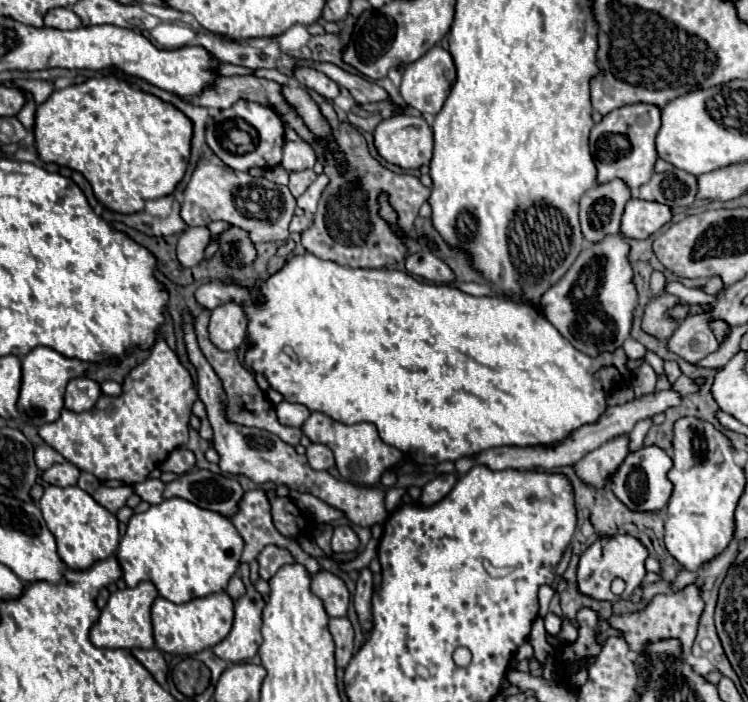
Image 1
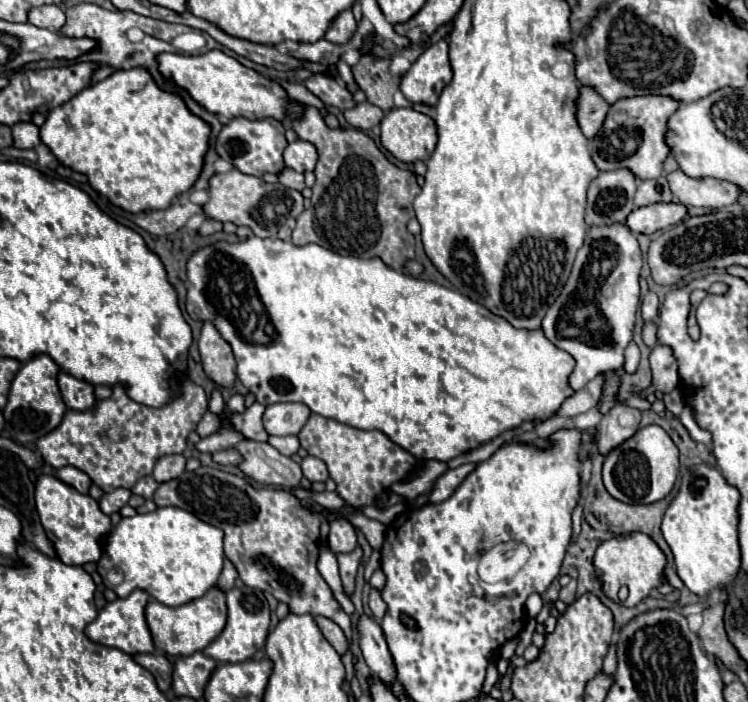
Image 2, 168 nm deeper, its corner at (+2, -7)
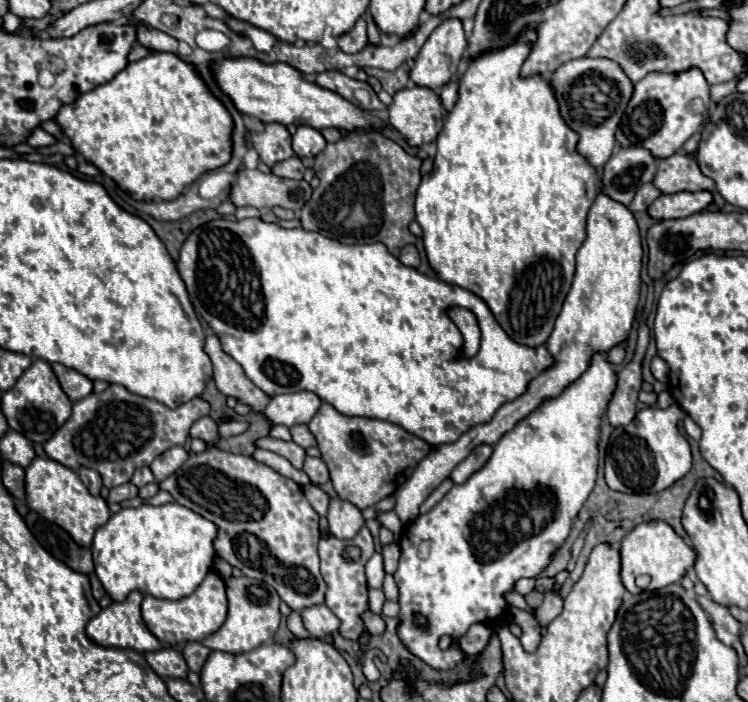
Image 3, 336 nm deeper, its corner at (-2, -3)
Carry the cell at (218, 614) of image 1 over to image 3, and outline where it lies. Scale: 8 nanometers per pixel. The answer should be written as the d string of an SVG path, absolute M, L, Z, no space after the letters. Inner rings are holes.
M210 571L206 579L200 583L200 587L184 599L166 601L166 599L156 599L152 595L146 595L142 601L144 623L160 639L160 643L166 643L172 647L188 641L202 641L208 635L216 633L226 619L226 611L228 611L228 601L226 601L224 581L214 571Z

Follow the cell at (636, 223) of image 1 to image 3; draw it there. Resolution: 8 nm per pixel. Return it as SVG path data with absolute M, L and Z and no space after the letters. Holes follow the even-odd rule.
M682 191L674 195L660 195L648 207L648 215L656 221L680 219L680 217L688 217L692 213L706 209L710 203L712 203L712 195L708 191L698 191L698 193Z

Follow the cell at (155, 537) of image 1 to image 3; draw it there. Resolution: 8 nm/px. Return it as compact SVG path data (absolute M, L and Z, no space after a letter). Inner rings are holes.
M166 503L160 507L140 505L120 509L110 517L106 525L102 525L92 541L92 555L96 565L96 575L102 581L104 589L114 601L124 601L130 591L140 591L144 595L152 595L158 599L184 599L196 591L196 587L204 581L204 577L212 571L214 565L214 539L218 535L218 527L196 515L192 509L182 507L178 503Z

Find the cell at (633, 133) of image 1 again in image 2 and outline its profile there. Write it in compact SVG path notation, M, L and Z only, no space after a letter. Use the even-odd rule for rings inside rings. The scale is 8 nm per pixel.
M640 95L632 99L618 99L610 111L608 117L600 129L600 133L594 137L592 145L592 159L600 171L612 171L618 167L628 167L638 179L656 179L664 173L664 159L670 155L670 147L666 143L666 131L668 131L668 119L670 115L680 107L676 99L668 99L666 95Z

